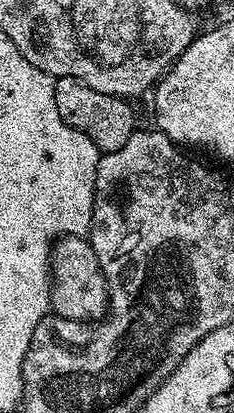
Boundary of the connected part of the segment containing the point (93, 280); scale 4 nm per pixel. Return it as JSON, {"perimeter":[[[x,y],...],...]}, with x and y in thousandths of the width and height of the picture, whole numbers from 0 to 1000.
{"perimeter":[[[286,567],[248,576],[218,617],[218,751],[239,768],[321,775],[325,780],[380,780],[415,775],[462,753],[466,700],[440,668],[440,649],[423,649],[423,620],[406,620],[406,600],[376,574],[325,567]]]}

